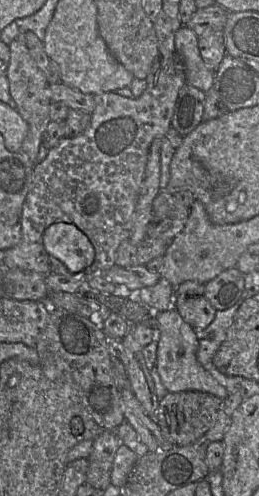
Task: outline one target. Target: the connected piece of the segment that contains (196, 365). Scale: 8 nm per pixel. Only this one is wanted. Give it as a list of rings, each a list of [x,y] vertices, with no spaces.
[[[174,308],[155,312],[155,330],[158,340],[156,369],[160,379],[169,392],[204,391],[224,399],[229,392],[197,361],[198,339],[187,322]]]

